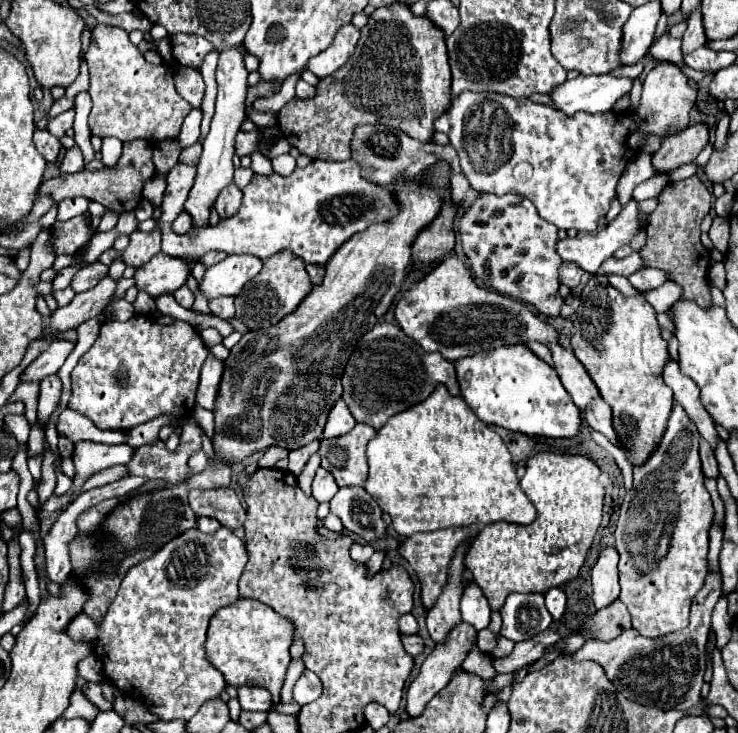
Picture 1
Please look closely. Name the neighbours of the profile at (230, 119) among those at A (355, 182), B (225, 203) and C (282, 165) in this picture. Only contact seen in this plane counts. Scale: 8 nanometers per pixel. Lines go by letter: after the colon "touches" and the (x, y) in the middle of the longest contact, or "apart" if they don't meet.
A: touches (200, 223)
B: touches (220, 191)
C: apart

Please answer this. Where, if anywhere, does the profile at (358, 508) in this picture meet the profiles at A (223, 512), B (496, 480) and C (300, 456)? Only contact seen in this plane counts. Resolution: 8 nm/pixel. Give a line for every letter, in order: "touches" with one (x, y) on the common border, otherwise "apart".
A: apart
B: touches (372, 497)
C: apart

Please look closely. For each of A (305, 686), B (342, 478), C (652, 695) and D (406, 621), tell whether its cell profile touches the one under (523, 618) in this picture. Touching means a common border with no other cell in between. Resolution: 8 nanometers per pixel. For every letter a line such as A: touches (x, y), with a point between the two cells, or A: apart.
A: apart
B: apart
C: apart
D: apart

